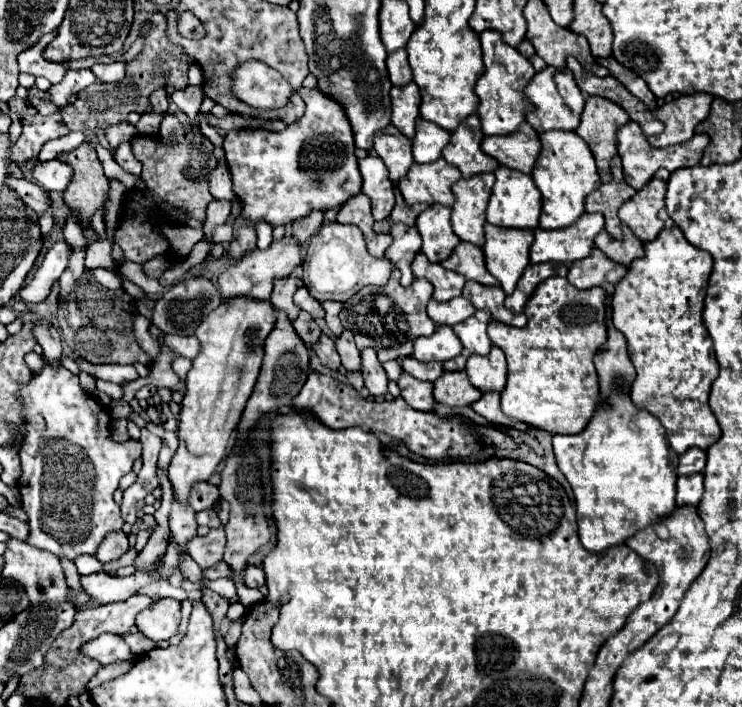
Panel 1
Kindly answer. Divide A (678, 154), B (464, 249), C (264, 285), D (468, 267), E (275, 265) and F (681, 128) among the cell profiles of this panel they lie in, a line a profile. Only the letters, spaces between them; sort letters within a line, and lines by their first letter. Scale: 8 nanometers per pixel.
A
B D
C E
F

